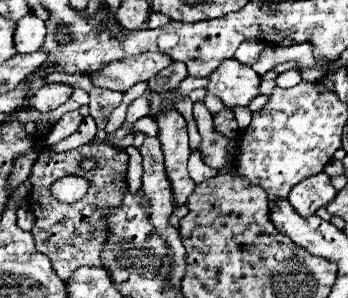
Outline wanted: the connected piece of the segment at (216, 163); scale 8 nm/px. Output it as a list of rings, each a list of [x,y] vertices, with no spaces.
[[[202,102],[194,104],[194,118],[198,124],[200,138],[202,138],[200,148],[202,148],[202,154],[206,156],[206,164],[214,170],[222,170],[224,166],[230,164],[230,154],[228,154],[230,138],[226,138],[214,128],[212,114],[206,110]]]

